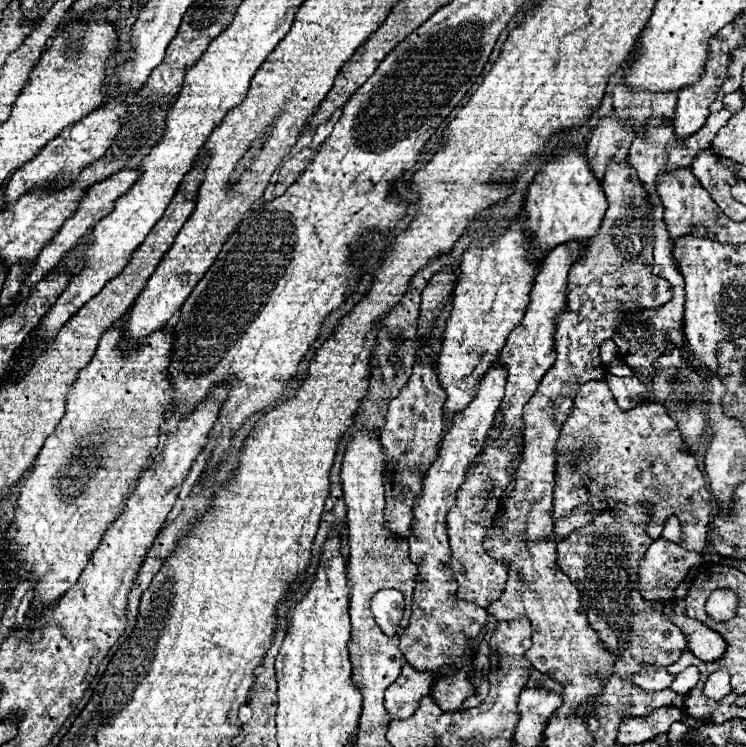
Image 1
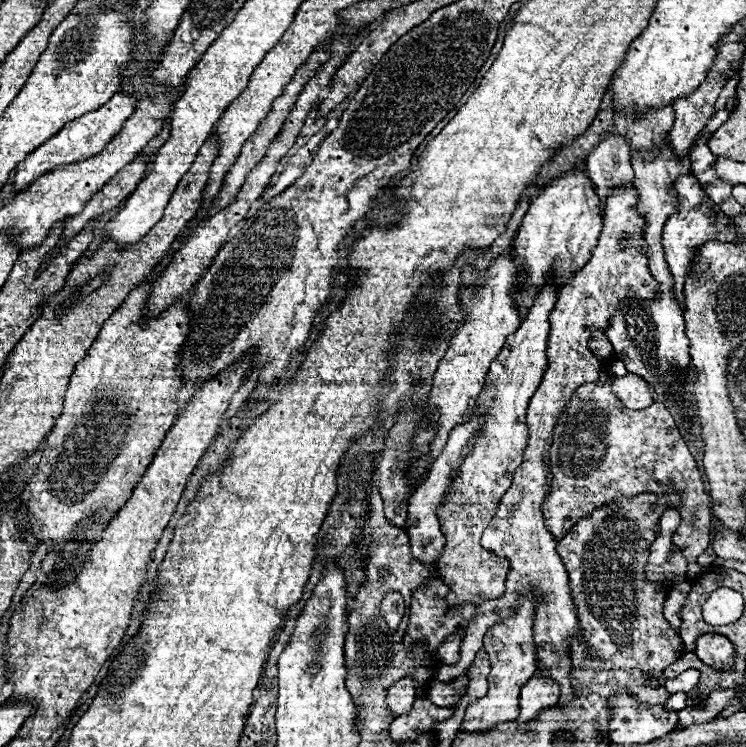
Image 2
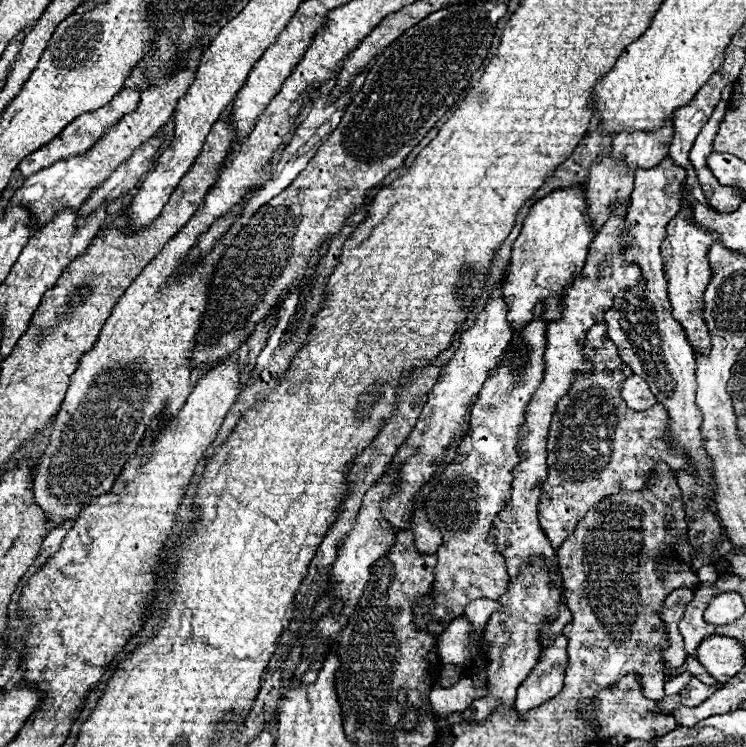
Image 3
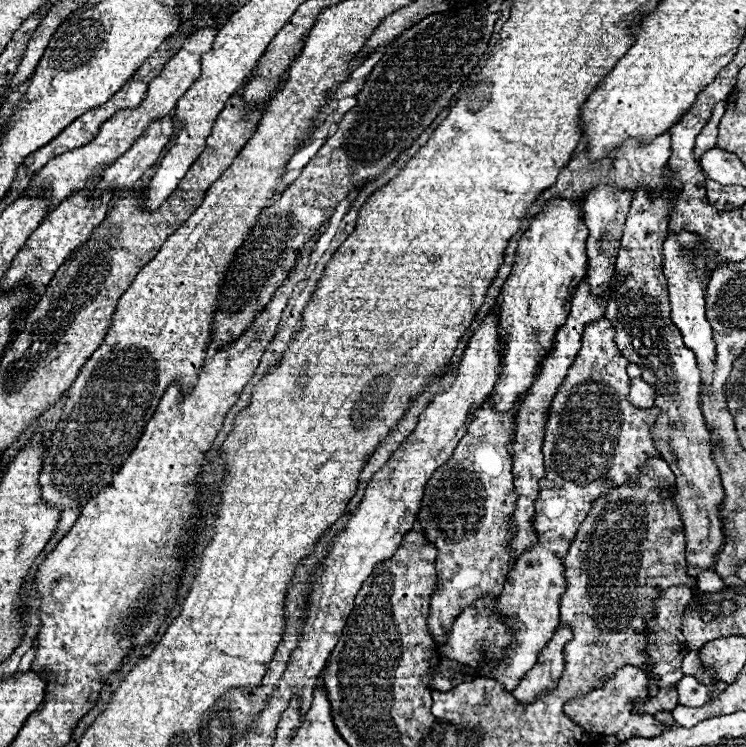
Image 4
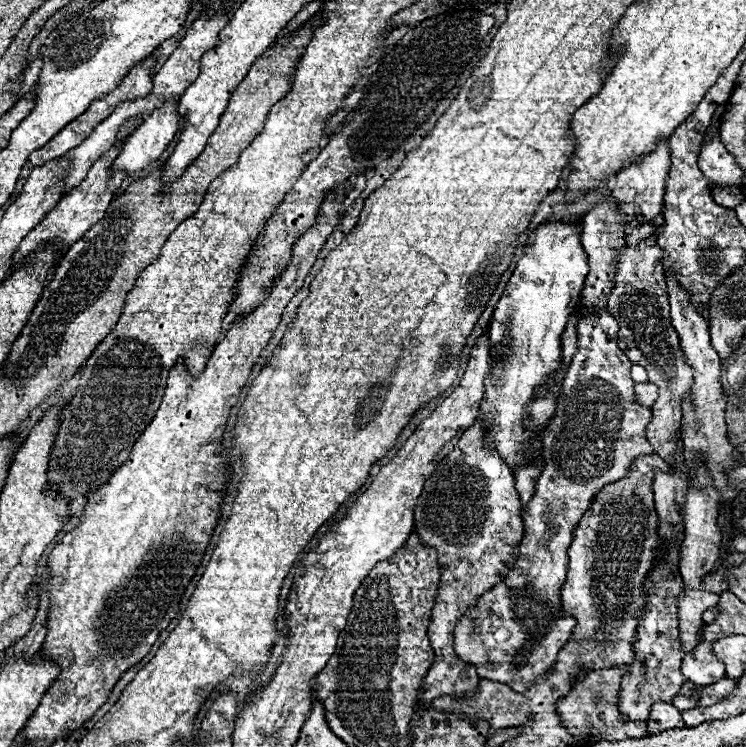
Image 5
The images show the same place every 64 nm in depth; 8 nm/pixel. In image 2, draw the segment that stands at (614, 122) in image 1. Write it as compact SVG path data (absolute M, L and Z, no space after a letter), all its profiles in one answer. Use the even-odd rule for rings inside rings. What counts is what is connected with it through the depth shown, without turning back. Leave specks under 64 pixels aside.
M612 132L590 152L586 172L592 180L596 196L600 198L600 208L604 208L604 200L614 194L614 186L624 186L634 180L628 142Z

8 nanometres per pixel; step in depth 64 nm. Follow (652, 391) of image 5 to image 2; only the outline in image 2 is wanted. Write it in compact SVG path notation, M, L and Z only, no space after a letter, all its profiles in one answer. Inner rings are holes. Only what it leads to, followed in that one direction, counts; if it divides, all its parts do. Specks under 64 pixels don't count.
M628 374L624 378L616 378L612 390L622 400L624 406L634 408L634 410L644 408L642 402L650 402L650 404L654 402L654 394L650 392L650 386L642 378L638 378L636 374Z

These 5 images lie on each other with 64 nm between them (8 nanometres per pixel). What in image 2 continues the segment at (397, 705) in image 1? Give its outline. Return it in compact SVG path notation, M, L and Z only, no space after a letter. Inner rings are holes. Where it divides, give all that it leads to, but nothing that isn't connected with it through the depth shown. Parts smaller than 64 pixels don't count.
M402 678L388 690L386 702L388 702L388 706L390 706L390 710L394 714L402 716L402 714L410 712L414 698L416 698L416 694L414 694L414 680L412 678Z

